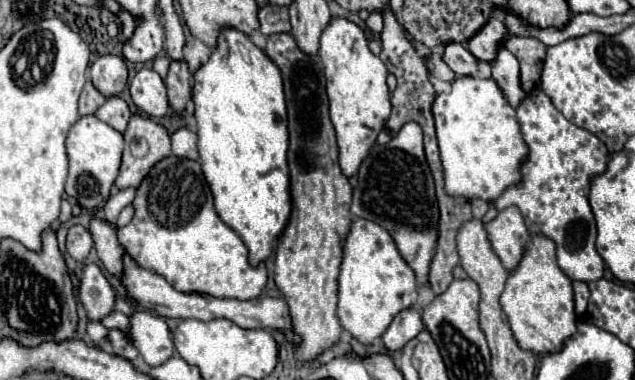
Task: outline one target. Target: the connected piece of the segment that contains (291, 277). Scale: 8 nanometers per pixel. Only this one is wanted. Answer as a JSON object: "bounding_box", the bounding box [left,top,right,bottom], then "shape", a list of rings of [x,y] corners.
{"bounding_box":[265,33,351,363],"shape":[[[275,33],[267,41],[265,53],[277,63],[285,83],[285,99],[289,111],[289,191],[291,191],[291,217],[277,241],[275,249],[275,283],[283,293],[283,299],[289,307],[293,333],[301,337],[301,343],[295,347],[295,359],[299,363],[315,361],[323,351],[331,349],[341,335],[341,325],[337,319],[337,275],[343,253],[343,239],[351,225],[351,185],[339,167],[339,149],[335,141],[335,129],[329,119],[329,101],[325,93],[325,75],[319,73],[321,67],[315,67],[309,55],[305,55],[295,39],[287,33]]]}

